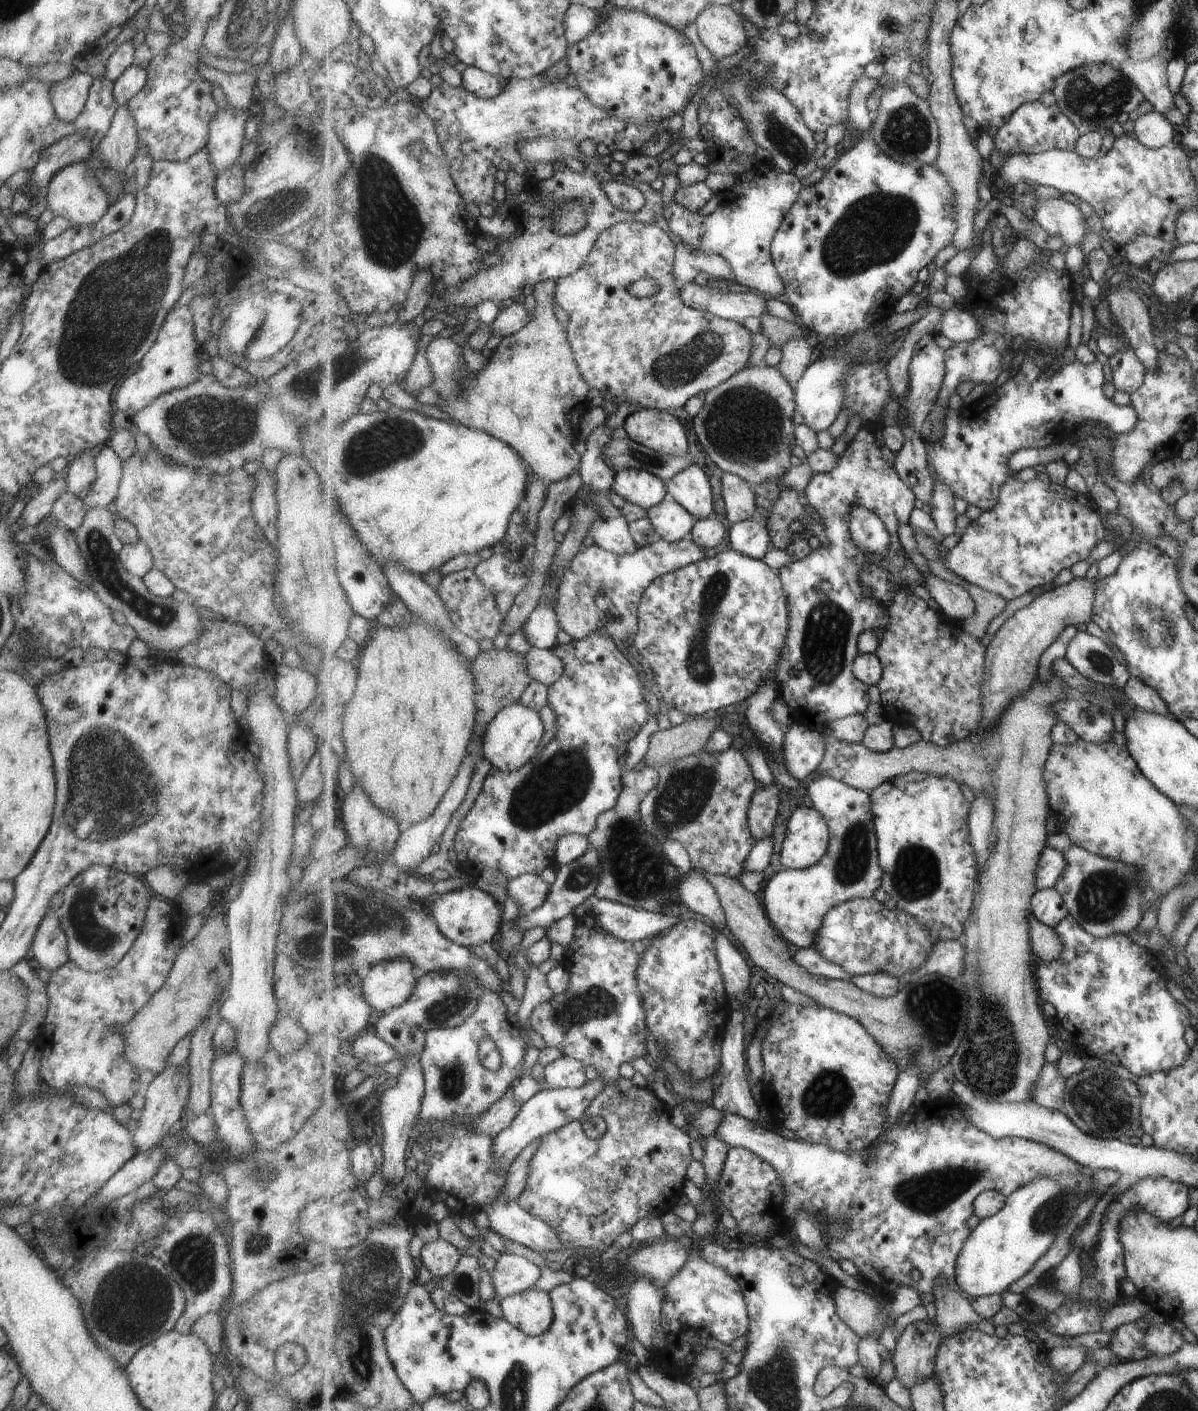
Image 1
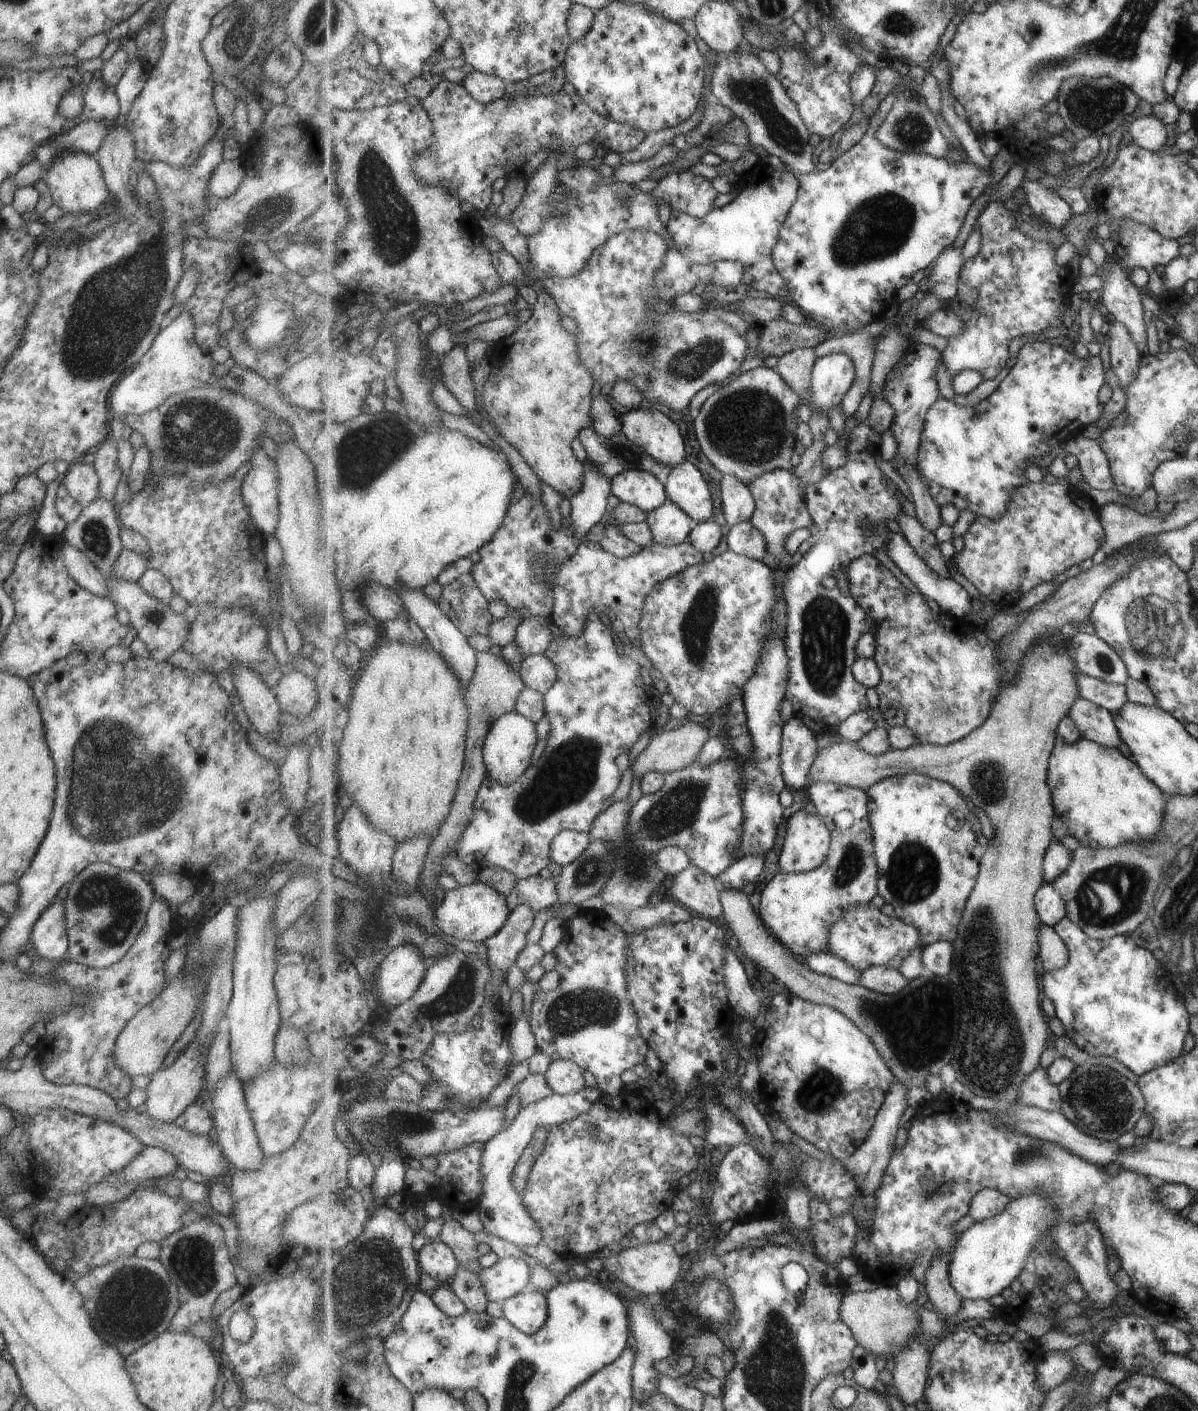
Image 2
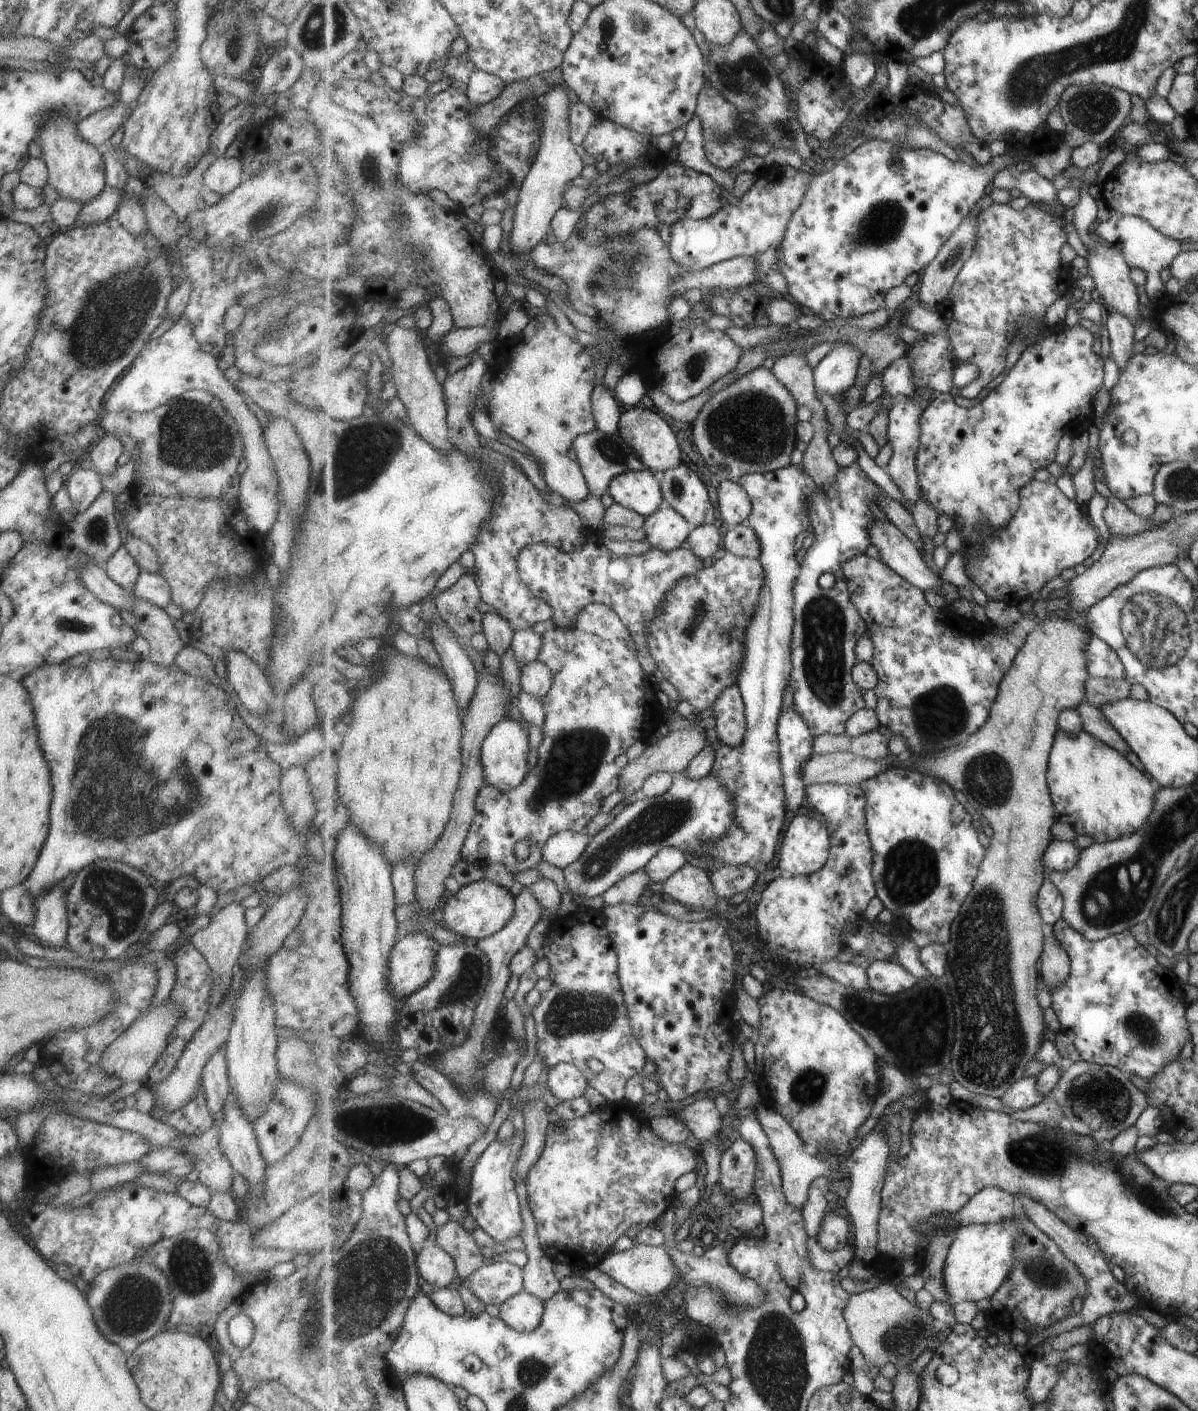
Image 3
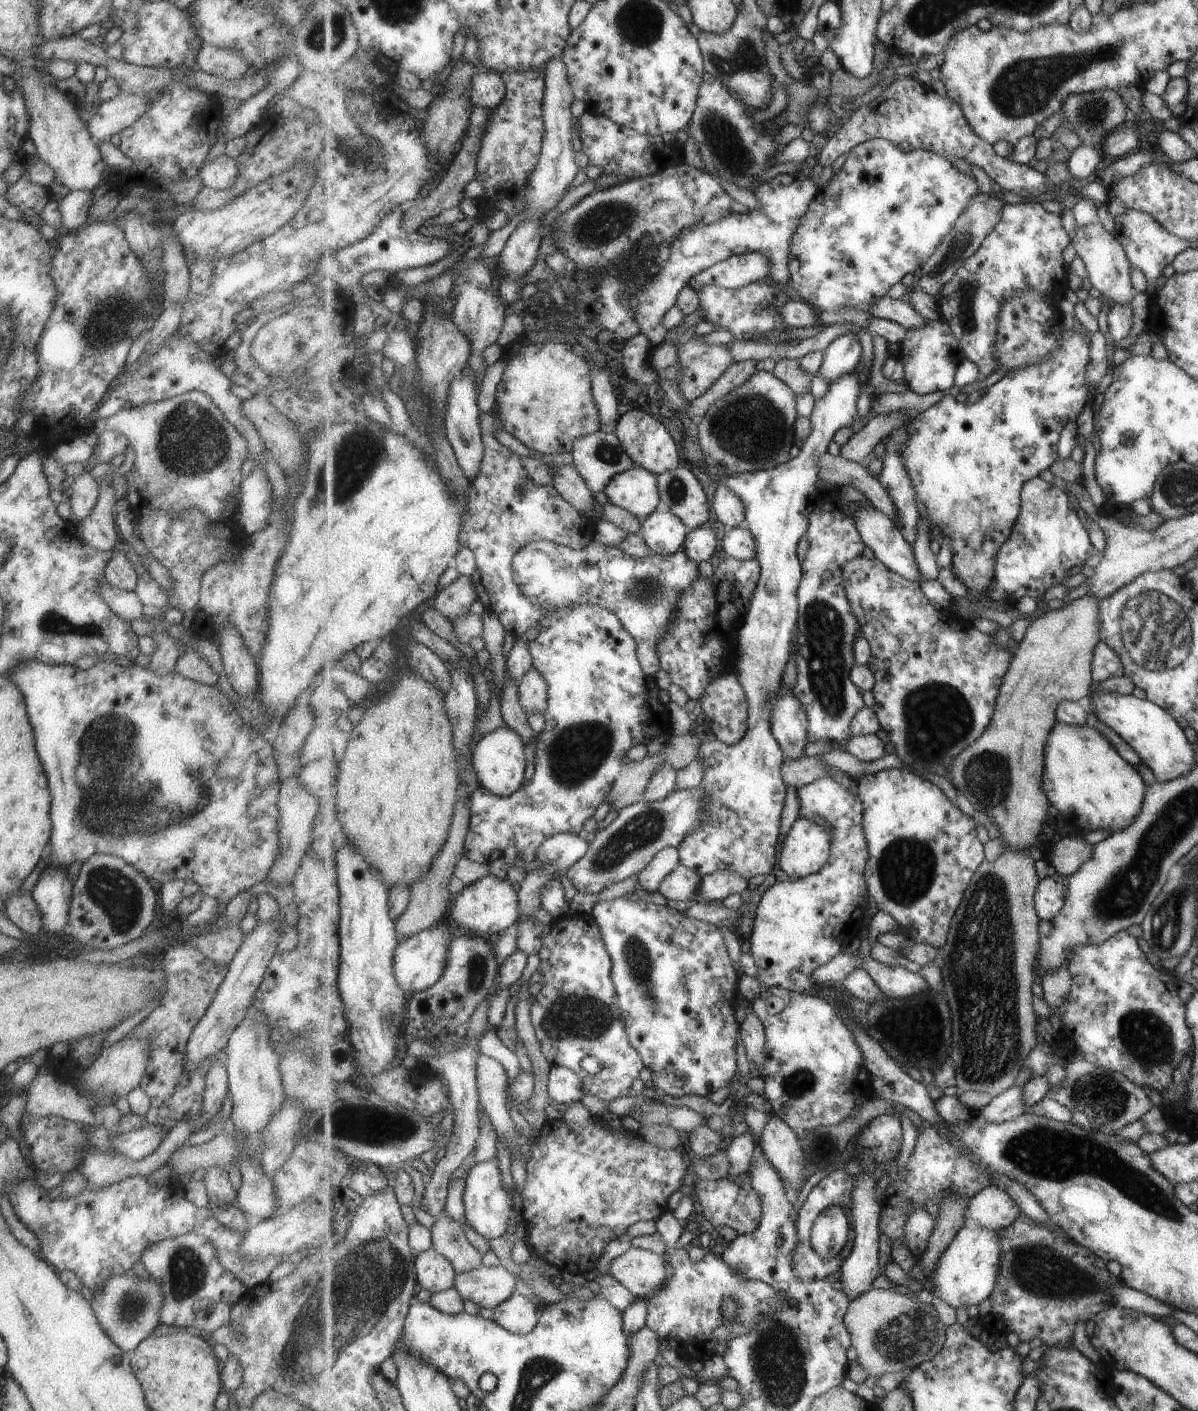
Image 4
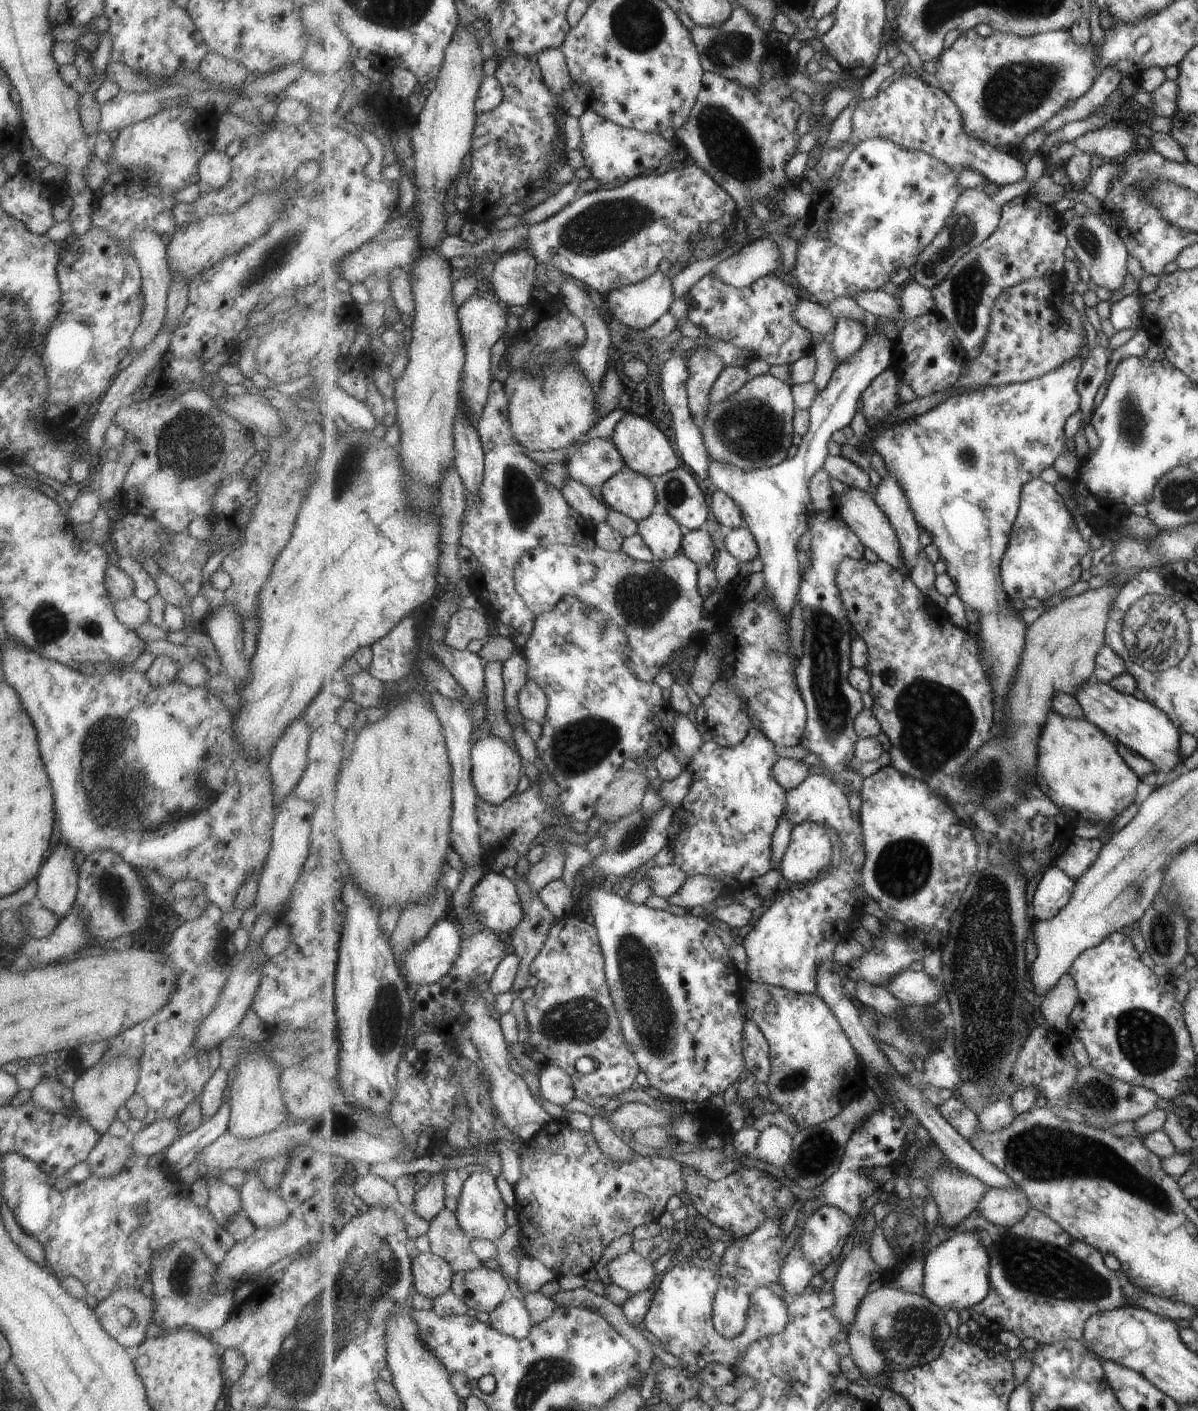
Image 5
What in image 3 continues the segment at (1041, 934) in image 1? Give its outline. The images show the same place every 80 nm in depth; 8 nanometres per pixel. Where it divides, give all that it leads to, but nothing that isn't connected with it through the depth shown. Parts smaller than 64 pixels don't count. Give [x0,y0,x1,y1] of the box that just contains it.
[1041,928,1072,993]

